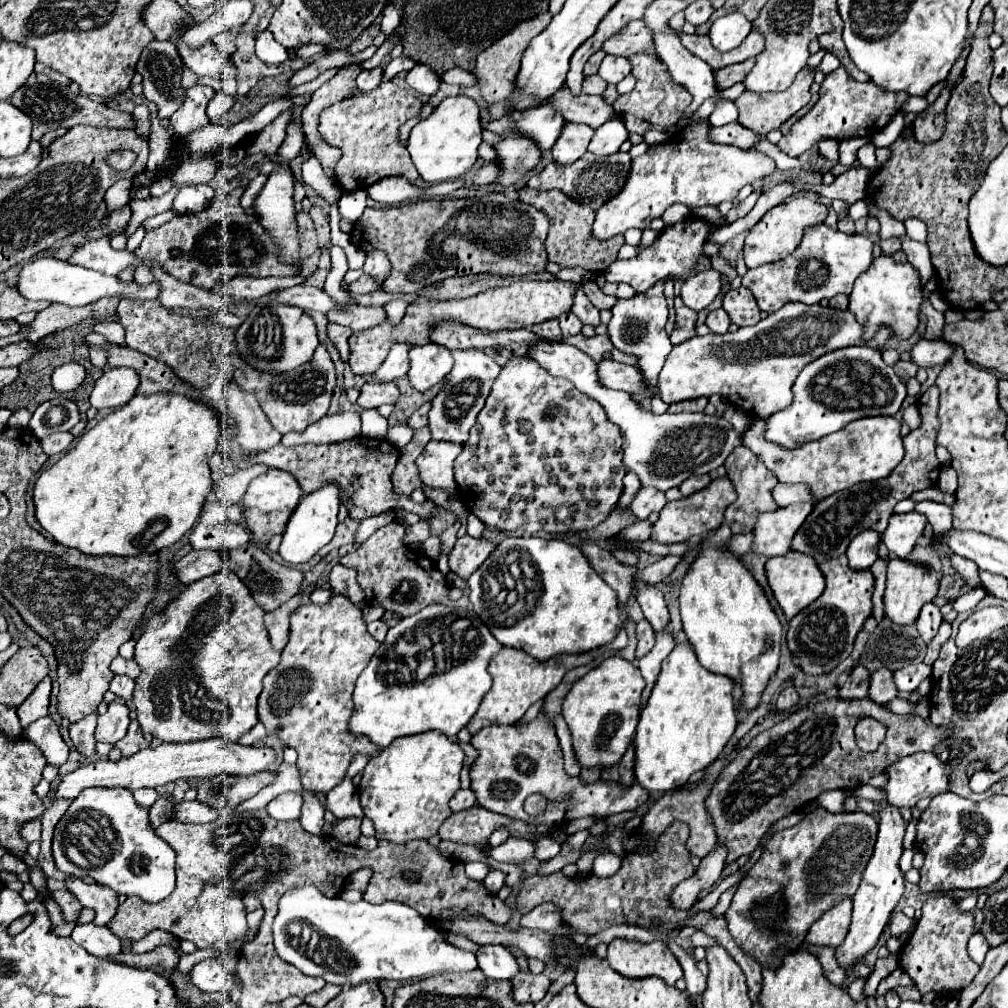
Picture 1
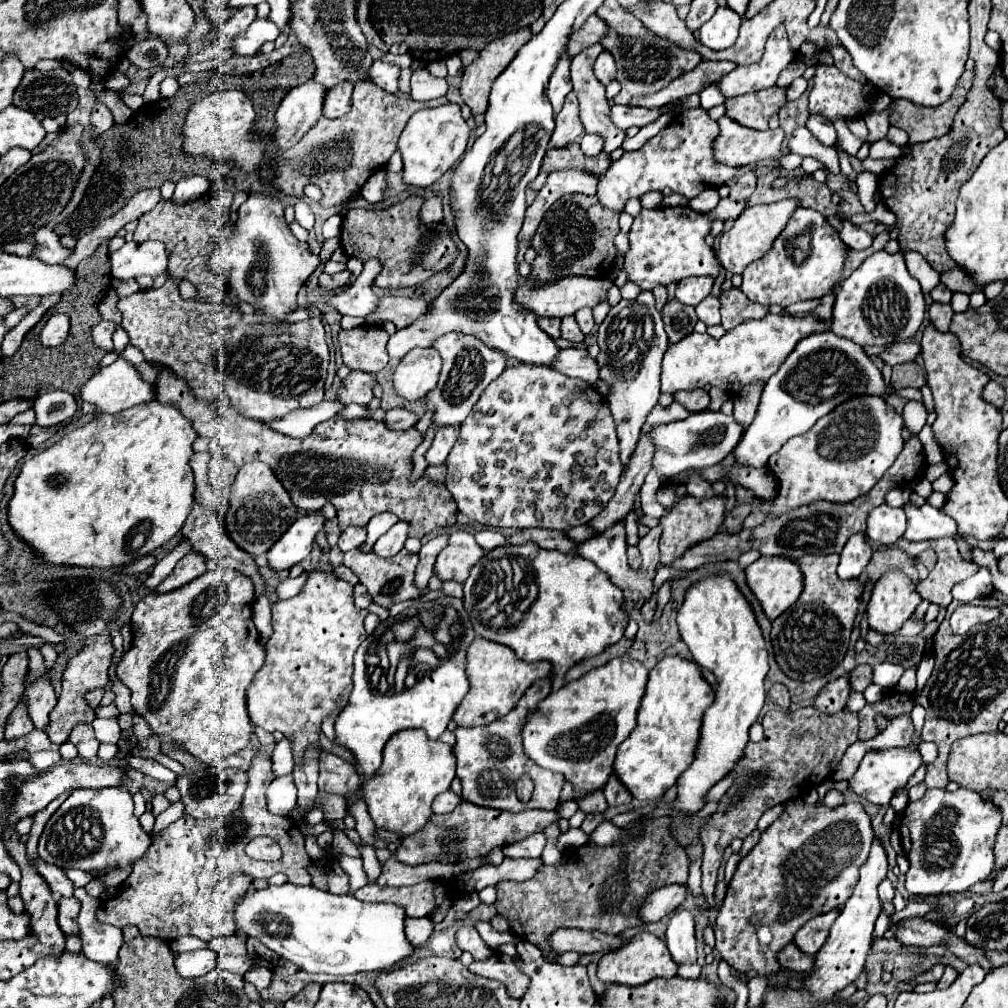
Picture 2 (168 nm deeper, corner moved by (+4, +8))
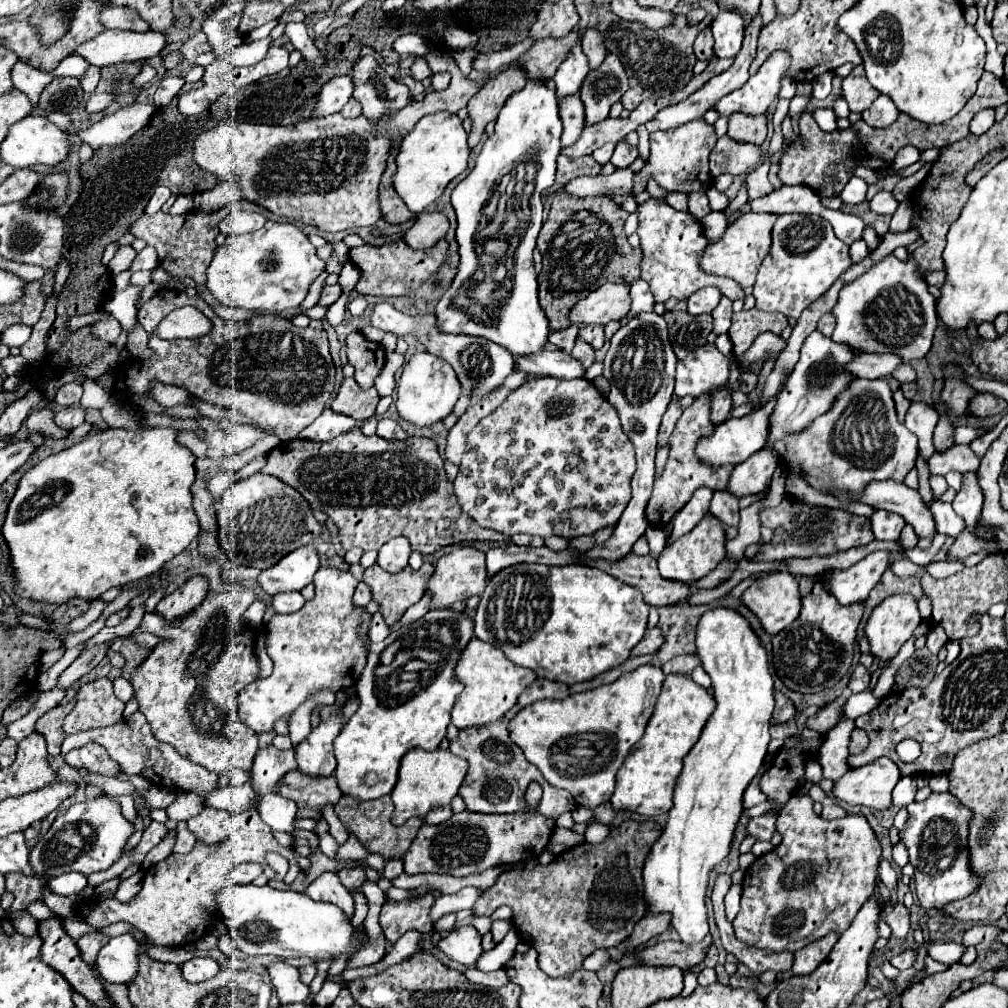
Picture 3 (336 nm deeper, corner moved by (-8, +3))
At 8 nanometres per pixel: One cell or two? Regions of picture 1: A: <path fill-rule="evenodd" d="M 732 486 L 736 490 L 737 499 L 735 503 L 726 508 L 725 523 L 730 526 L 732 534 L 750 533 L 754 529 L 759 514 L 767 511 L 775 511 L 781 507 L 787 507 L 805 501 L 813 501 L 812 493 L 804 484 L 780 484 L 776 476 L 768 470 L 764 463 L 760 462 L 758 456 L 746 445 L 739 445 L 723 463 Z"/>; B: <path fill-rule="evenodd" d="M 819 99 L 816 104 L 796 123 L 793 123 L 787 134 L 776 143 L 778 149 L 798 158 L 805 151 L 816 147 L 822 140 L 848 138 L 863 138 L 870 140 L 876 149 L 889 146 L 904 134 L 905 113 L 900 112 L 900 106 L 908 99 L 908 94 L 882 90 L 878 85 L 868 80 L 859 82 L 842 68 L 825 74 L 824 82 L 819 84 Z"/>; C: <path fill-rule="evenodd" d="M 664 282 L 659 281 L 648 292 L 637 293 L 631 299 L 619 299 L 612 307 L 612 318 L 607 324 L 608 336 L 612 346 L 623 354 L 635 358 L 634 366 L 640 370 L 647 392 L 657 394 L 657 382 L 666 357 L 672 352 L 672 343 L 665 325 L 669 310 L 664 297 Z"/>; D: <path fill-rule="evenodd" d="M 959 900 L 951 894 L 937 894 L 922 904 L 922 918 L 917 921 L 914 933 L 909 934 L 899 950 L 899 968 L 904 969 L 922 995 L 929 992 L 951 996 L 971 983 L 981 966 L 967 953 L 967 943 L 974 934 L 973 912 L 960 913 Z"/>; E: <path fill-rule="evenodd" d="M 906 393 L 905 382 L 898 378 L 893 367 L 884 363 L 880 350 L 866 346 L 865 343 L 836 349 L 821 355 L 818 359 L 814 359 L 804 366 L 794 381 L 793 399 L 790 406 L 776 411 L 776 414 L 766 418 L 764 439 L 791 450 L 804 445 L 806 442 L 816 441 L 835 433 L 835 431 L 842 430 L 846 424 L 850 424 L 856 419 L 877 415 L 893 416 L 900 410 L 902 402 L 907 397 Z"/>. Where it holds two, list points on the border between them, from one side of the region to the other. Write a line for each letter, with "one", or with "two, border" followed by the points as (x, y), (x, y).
A: two, border (778, 483), (770, 490), (771, 496), (778, 508)
B: two, border (898, 110), (884, 125), (870, 139)
C: one
D: one
E: one

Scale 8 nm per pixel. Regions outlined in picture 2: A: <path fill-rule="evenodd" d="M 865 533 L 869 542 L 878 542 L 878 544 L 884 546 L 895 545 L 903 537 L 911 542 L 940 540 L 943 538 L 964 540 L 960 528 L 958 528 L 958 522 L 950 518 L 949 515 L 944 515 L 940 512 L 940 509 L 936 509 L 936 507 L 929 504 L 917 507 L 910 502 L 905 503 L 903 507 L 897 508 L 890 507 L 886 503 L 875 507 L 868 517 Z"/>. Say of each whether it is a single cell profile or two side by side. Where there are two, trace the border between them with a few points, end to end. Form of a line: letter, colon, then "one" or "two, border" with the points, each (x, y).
A: two, border (903, 507), (906, 515), (904, 536)

